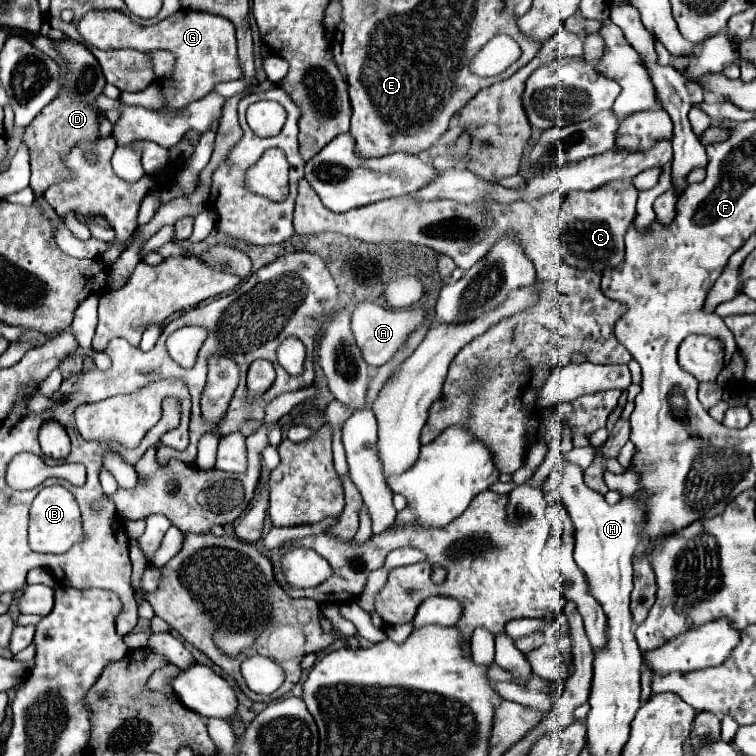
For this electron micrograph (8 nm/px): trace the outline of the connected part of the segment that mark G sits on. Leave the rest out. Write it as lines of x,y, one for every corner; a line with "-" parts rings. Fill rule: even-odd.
179,9
167,19
157,25
143,27
131,21
127,15
119,11
89,11
79,25
81,37
99,47
99,49
119,49
119,47
133,47
133,49
165,49
177,55
173,77
159,79
143,91
137,93
121,93
121,101
129,105
141,105
145,109
167,109
177,111
191,101
197,101
213,91
217,83
239,79
241,67
237,59
237,41
235,41
235,27
229,19
201,13
195,9

